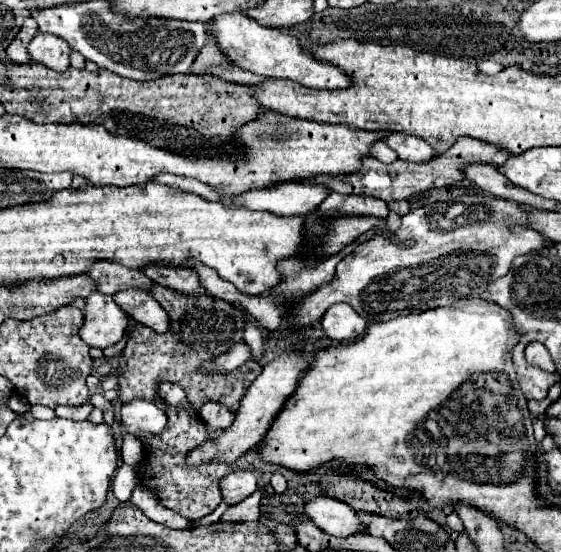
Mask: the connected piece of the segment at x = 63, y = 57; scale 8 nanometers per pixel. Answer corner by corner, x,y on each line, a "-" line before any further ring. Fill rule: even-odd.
38,33
30,45
28,51
36,63
42,63
54,71
66,71
70,67
70,53
72,47
64,43
64,39
50,35
50,33

